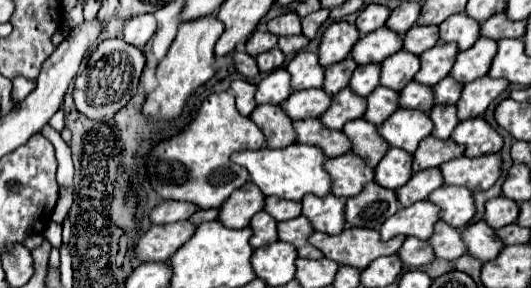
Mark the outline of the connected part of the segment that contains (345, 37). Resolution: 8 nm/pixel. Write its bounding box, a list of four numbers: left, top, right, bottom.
[317,21,359,67]

